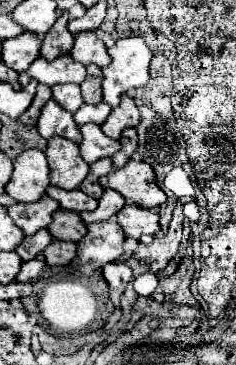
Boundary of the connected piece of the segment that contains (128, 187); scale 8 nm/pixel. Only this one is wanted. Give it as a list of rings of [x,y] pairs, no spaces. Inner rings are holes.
[[[129,159],[121,169],[115,169],[111,175],[101,179],[103,187],[111,187],[121,193],[127,201],[133,201],[139,207],[159,207],[165,203],[165,193],[159,189],[155,171],[149,163]]]

